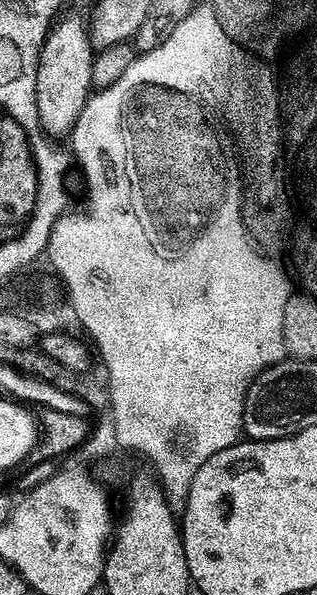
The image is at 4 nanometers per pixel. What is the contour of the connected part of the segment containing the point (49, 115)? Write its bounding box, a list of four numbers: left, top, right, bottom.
[34,20,92,137]

